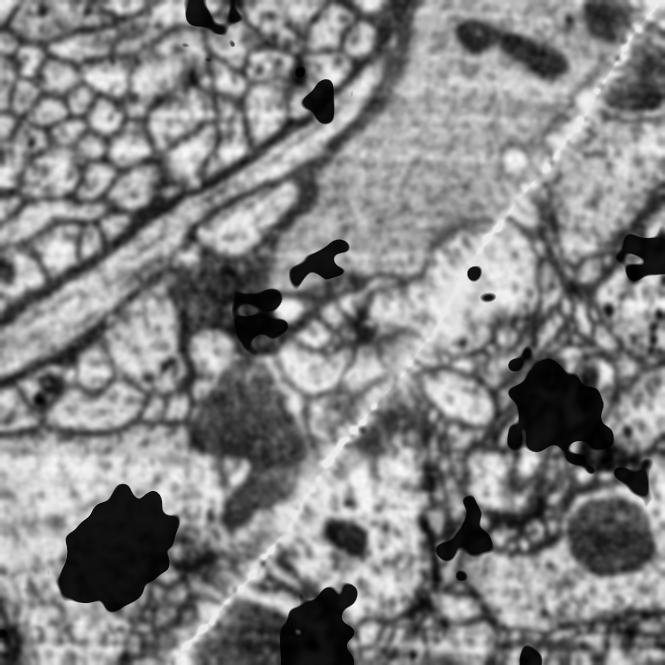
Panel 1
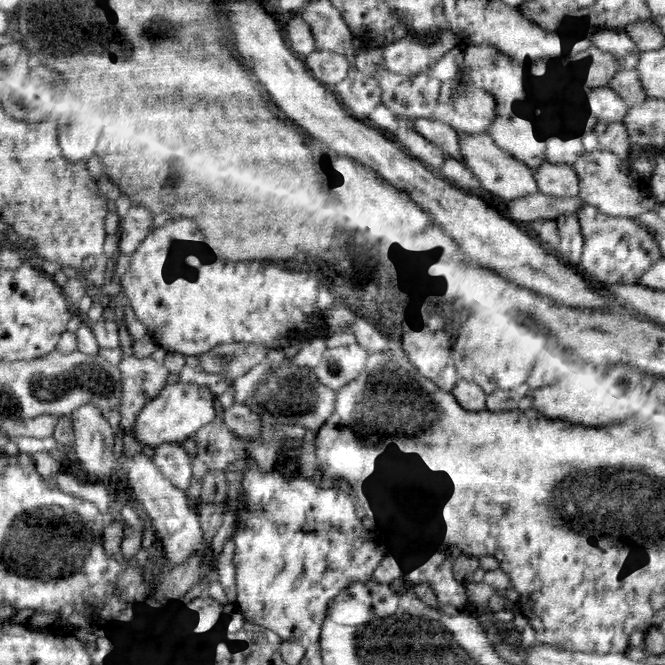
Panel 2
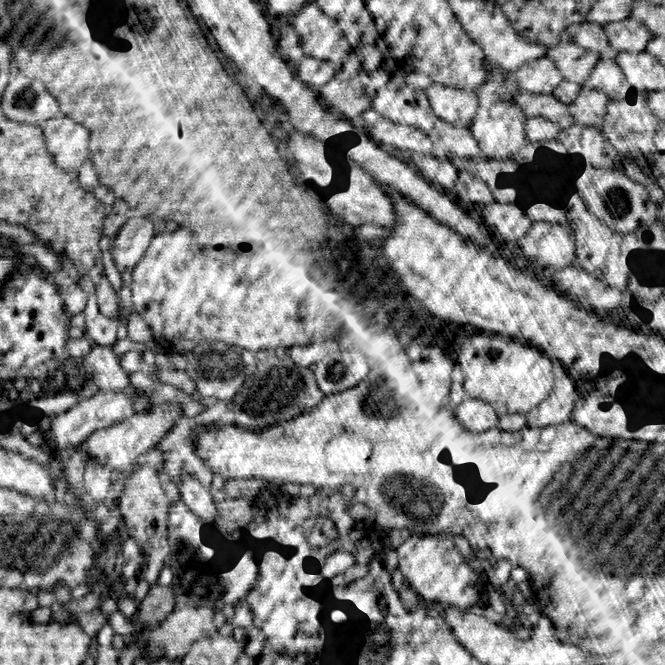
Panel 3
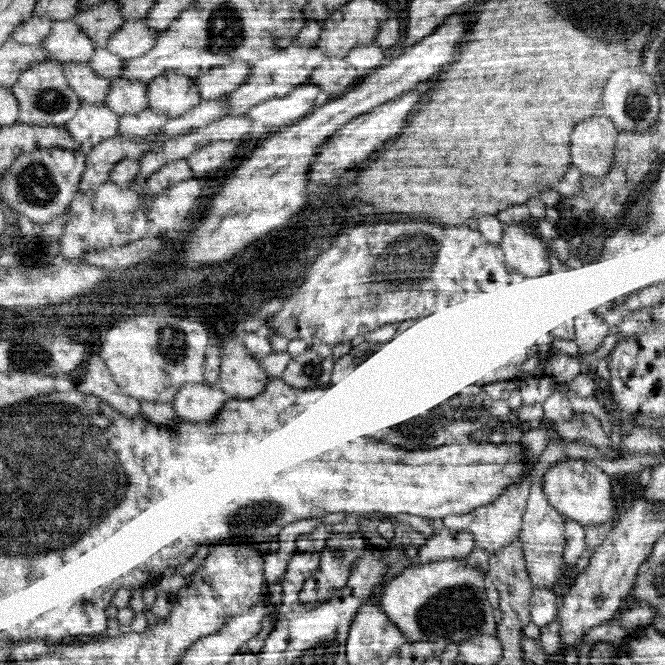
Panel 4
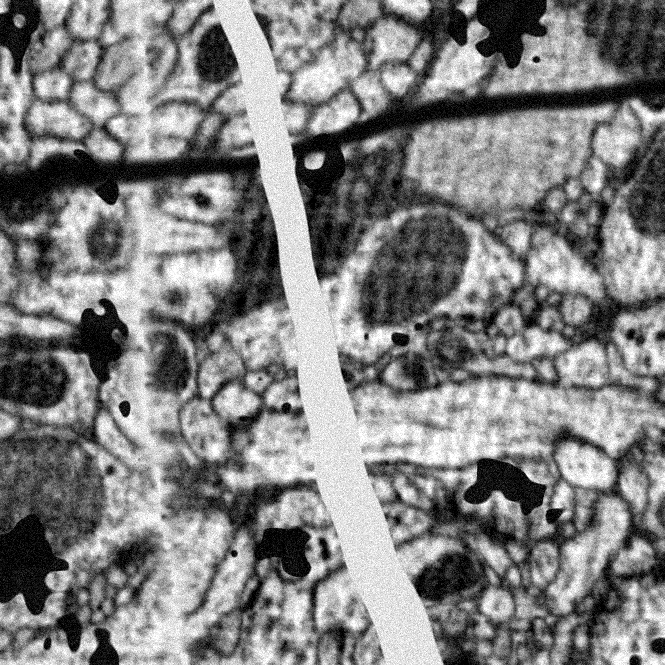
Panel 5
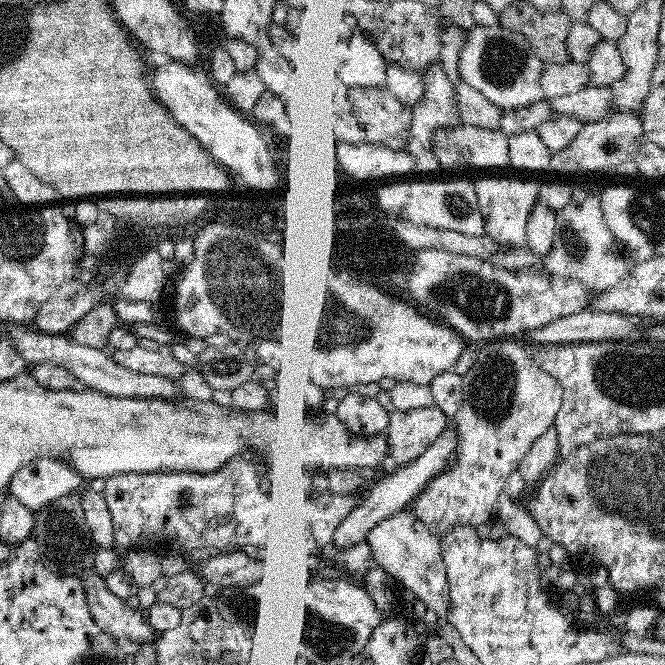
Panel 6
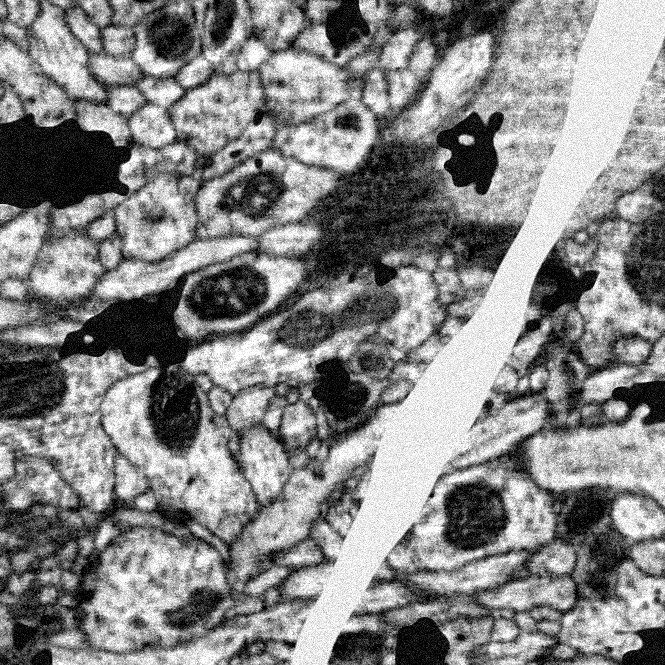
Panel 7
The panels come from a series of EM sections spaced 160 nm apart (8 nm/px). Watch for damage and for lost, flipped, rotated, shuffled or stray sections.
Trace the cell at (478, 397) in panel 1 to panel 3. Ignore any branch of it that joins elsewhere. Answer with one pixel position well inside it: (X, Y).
(115, 446)

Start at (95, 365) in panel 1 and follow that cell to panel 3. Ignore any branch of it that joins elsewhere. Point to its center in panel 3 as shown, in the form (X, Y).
(553, 410)

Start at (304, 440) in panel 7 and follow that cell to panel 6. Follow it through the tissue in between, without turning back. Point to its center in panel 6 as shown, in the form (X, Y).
(362, 417)

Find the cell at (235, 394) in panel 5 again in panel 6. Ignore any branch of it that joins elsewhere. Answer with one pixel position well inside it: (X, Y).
(409, 434)

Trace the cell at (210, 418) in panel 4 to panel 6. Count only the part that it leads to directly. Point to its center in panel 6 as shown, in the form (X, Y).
(403, 483)

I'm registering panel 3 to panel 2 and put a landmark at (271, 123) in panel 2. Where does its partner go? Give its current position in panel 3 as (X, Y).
(270, 127)

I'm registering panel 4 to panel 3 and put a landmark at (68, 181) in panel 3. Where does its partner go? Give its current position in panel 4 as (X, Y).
(581, 174)

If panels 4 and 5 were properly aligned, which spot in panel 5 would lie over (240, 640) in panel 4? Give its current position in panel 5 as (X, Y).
(211, 614)

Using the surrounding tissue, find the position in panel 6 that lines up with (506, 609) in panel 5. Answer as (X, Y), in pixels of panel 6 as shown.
(163, 623)

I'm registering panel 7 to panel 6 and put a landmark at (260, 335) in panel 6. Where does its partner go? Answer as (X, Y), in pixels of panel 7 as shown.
(369, 337)

